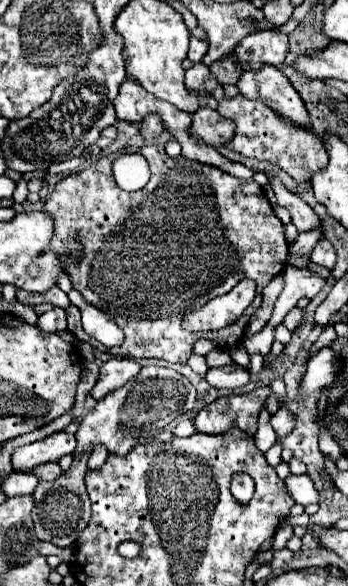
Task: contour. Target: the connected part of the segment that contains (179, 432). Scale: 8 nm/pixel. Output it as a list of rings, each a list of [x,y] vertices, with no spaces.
[[[193,416],[183,418],[183,420],[175,426],[175,430],[173,430],[173,434],[175,434],[175,436],[189,436],[189,434],[193,434],[193,432],[195,432],[195,426],[193,426]]]

